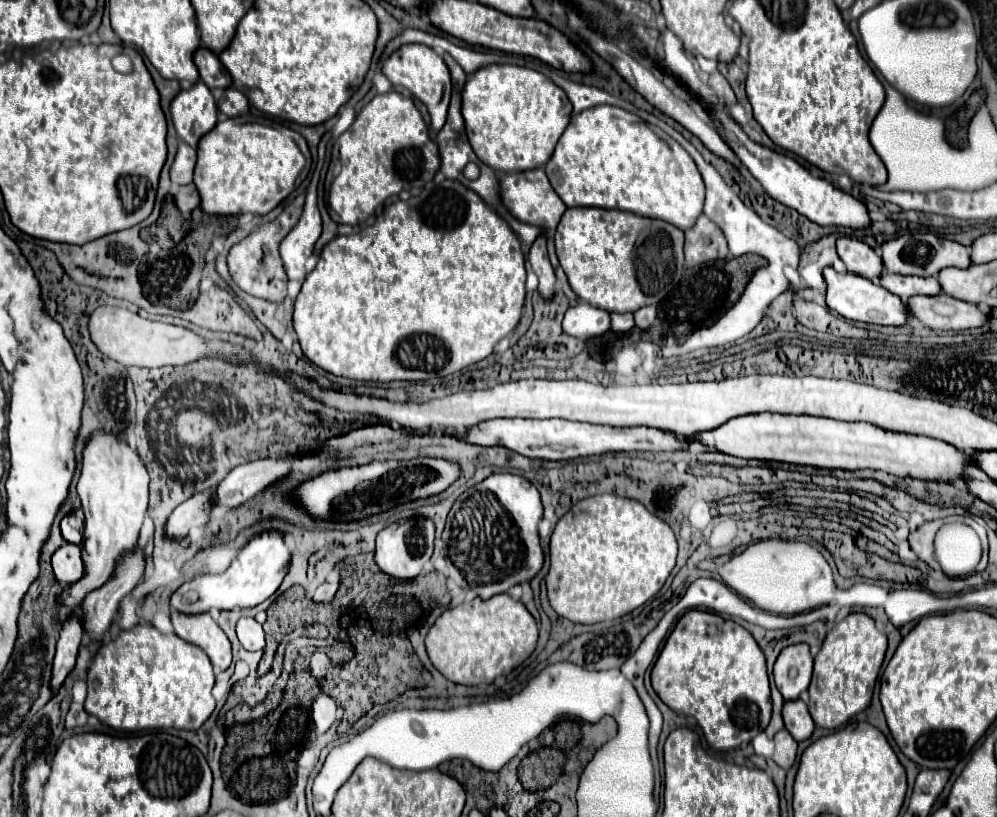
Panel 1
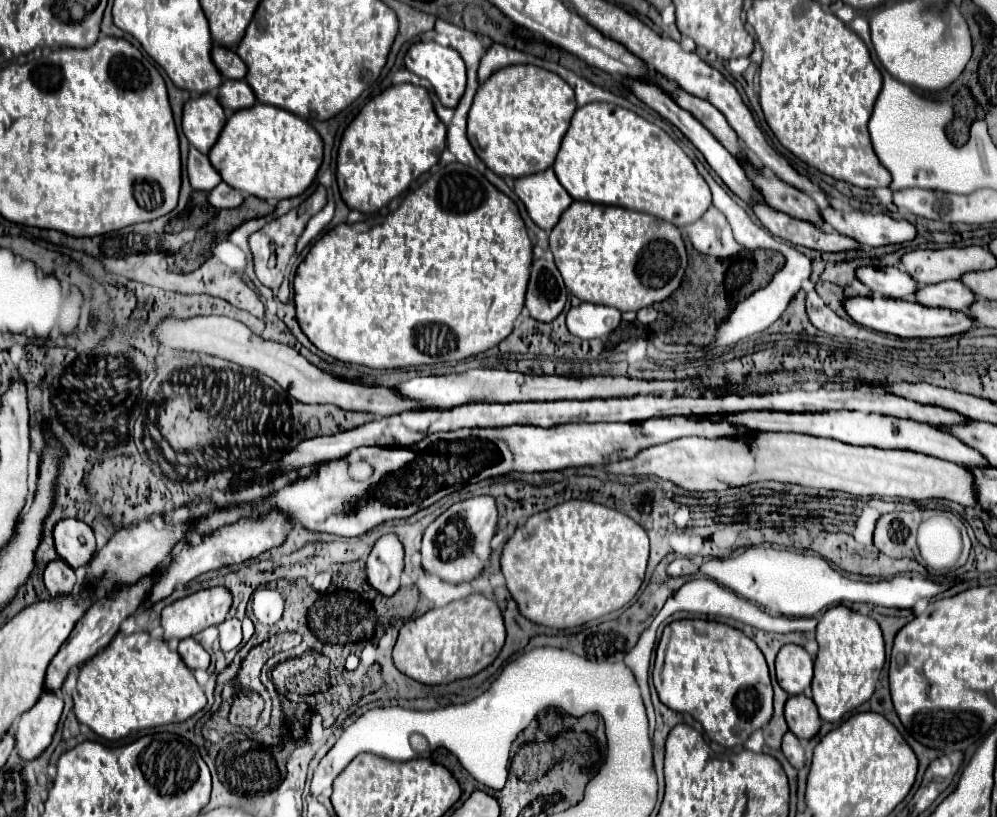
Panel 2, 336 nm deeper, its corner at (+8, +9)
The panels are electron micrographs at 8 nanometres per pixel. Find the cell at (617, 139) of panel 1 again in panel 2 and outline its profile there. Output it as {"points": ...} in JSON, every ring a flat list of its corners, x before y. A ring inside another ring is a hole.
{"points":[[591,102,577,108,553,170,573,200,645,212,677,228,699,220,711,206,707,182,679,144,659,126,615,104]]}

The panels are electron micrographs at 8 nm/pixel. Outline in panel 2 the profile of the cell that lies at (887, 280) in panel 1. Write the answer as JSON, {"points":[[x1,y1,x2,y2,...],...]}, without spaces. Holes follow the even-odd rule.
{"points":[[945,280,939,284,919,286,915,292,915,300,923,306,967,310,967,306,971,306,973,302,973,294,959,280]]}

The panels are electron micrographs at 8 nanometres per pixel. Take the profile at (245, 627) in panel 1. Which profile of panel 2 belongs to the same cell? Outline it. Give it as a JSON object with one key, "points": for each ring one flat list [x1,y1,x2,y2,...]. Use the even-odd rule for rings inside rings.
{"points":[[227,618,217,628,219,628,219,638,221,638,221,650,223,652,235,650,241,644,243,634,241,634,241,620,239,618]]}

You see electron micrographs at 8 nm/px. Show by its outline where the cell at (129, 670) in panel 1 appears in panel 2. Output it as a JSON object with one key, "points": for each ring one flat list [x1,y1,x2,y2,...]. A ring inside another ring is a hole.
{"points":[[119,632,105,650,101,650,97,656,93,656,79,668,73,702,75,716,81,724,87,724,93,732,107,740,119,740,137,730,183,722,203,710,207,698,203,688,197,684,193,672,185,666,181,656,167,646,163,638,151,638,147,632,133,632,129,636]]}

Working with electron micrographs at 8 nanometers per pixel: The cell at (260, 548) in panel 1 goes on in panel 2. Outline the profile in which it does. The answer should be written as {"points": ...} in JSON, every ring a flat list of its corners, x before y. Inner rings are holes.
{"points":[[225,586,205,588,193,592,185,598,175,600,161,612,161,626,165,630,163,638,187,638,195,636,199,630,221,624,231,610,231,592]]}

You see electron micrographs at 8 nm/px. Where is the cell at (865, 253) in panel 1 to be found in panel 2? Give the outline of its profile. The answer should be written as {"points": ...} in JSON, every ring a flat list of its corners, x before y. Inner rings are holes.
{"points":[[859,266,857,278,873,292,885,298,911,298,917,290,913,278,895,266]]}

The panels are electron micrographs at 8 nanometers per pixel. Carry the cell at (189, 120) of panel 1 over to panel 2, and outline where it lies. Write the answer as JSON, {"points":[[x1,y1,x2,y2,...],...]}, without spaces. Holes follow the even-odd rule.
{"points":[[199,94,183,106,181,128,189,144,207,154,225,124,225,112,213,94]]}

